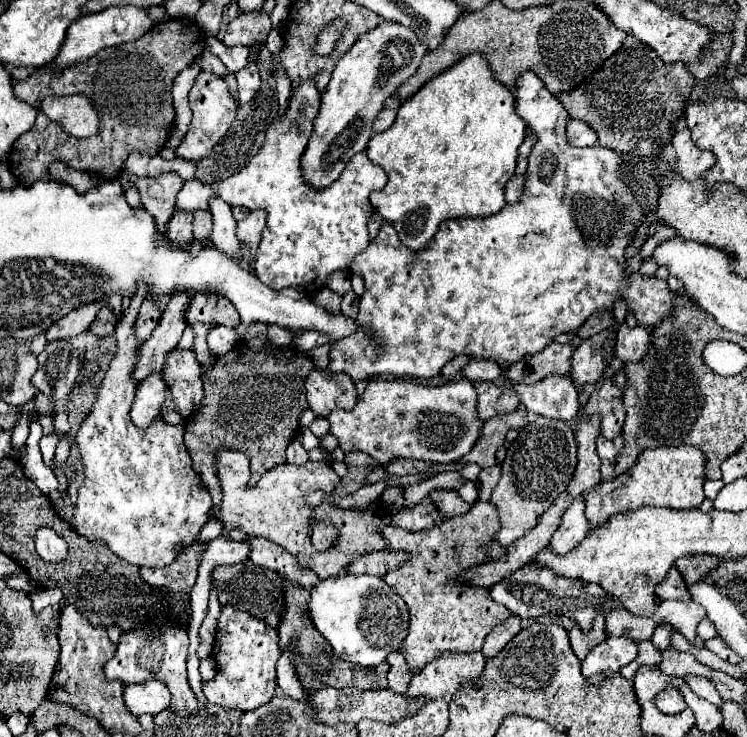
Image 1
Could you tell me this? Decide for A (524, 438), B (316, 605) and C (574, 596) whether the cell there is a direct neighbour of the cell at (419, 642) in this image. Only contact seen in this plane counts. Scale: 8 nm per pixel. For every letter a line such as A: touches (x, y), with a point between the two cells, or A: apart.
A: touches (497, 517)
B: touches (406, 606)
C: touches (498, 603)

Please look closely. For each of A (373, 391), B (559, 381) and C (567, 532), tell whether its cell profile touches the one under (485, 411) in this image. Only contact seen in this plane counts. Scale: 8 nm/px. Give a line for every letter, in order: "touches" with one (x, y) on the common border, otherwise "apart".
A: touches (475, 404)
B: touches (512, 390)
C: apart

